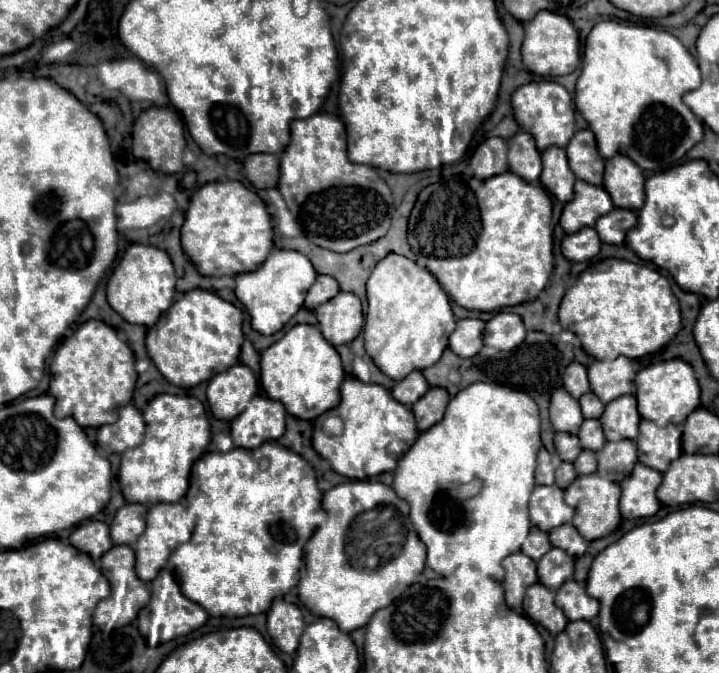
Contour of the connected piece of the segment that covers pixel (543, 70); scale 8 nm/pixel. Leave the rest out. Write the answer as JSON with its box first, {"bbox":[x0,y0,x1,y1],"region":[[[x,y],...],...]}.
{"bbox":[521,11,579,77],"region":[[[539,11],[533,21],[525,23],[525,39],[521,53],[523,53],[525,69],[535,75],[557,77],[557,75],[573,73],[579,65],[579,31],[563,15],[551,11]]]}

